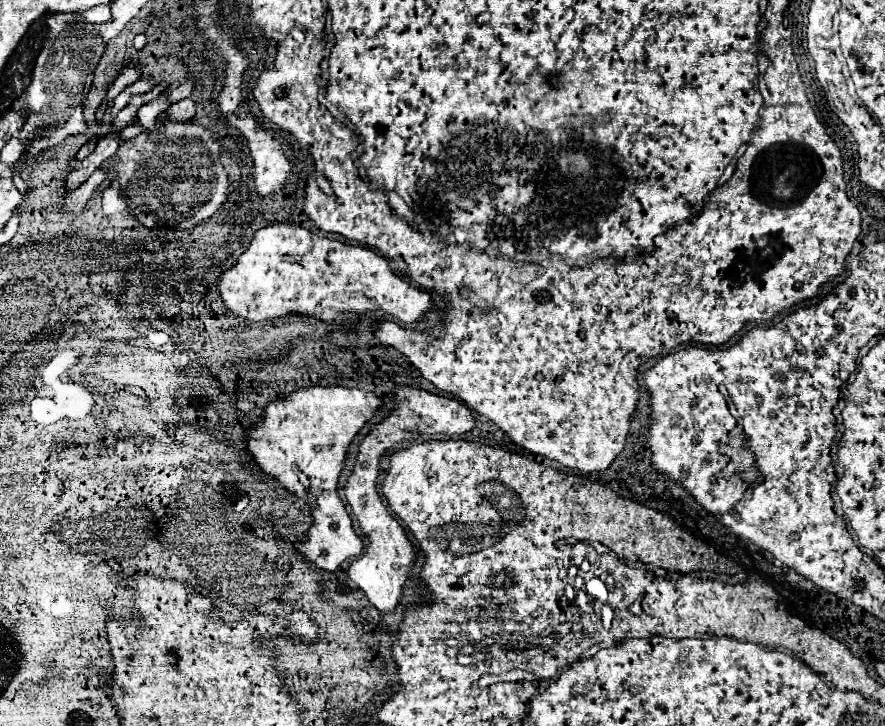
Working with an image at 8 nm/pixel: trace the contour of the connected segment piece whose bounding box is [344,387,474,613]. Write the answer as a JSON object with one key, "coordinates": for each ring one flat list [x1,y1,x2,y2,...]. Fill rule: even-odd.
{"coordinates":[[398,387,396,393,396,407,388,419,378,423,360,443,360,453,354,465,354,473,348,479,348,485,344,487,346,499,354,511,354,515,360,521,360,527,364,535,368,537,368,547,366,553,352,561,348,575,350,579,366,593,370,603,378,611,394,611,396,605,400,603,400,595,404,591,404,585,410,577,410,569,416,563,418,551,406,537,406,531,400,527,400,523,390,515,386,505,382,503,382,497,378,495,378,481,376,475,380,475,380,457,386,451,394,451,398,443,408,441,410,433,418,435,446,435,446,437,460,437,464,433,470,433,474,429,474,415,472,411,448,397,432,395,420,389,412,387]]}

